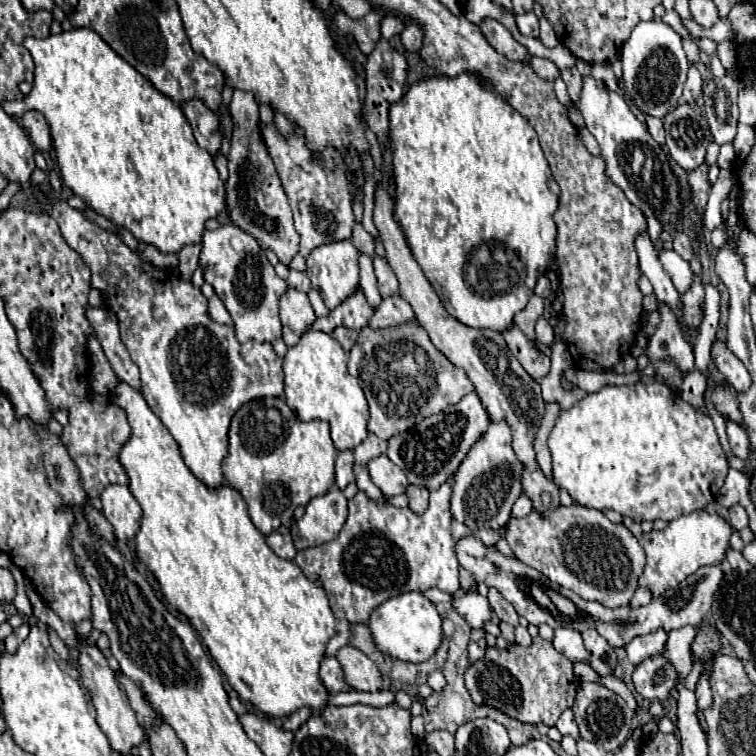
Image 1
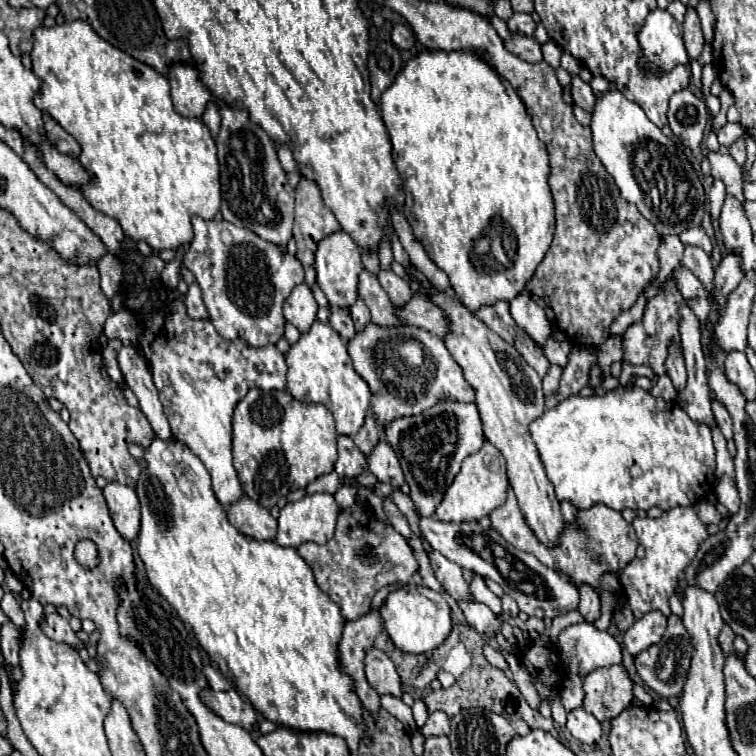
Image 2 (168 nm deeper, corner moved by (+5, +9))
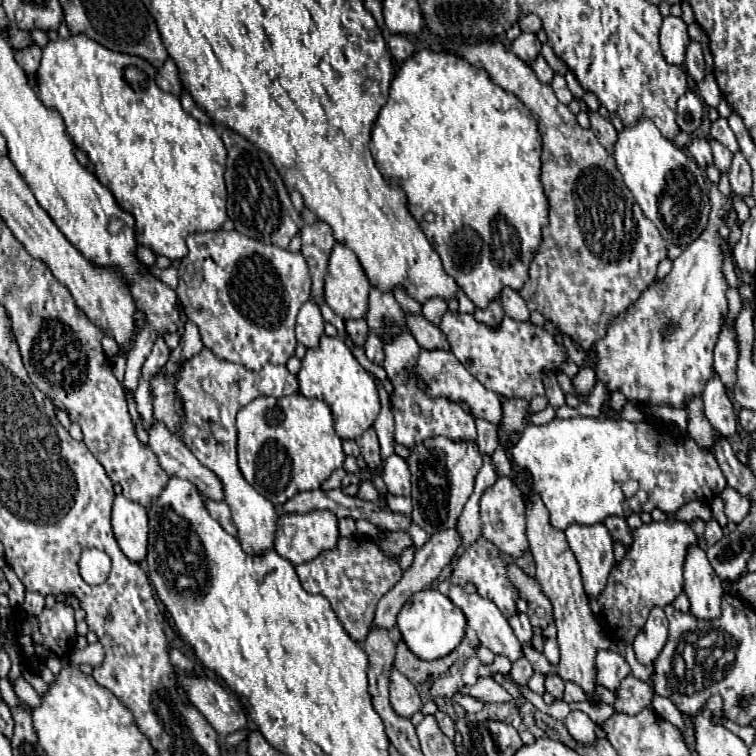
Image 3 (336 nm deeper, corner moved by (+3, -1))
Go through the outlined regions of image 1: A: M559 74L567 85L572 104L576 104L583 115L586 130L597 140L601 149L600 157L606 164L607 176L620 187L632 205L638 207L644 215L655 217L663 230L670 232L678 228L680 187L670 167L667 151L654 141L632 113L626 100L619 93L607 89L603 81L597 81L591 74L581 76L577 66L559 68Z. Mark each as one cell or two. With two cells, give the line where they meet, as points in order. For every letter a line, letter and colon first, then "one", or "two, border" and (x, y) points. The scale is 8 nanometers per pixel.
A: two, border (582, 76), (580, 93), (577, 96), (576, 103)

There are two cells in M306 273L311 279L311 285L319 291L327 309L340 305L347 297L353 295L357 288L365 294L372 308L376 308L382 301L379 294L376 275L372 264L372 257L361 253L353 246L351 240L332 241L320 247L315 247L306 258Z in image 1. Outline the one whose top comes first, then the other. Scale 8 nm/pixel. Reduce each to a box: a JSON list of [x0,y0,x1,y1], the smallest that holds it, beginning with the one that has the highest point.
[[306,240,360,309],[358,252,382,308]]

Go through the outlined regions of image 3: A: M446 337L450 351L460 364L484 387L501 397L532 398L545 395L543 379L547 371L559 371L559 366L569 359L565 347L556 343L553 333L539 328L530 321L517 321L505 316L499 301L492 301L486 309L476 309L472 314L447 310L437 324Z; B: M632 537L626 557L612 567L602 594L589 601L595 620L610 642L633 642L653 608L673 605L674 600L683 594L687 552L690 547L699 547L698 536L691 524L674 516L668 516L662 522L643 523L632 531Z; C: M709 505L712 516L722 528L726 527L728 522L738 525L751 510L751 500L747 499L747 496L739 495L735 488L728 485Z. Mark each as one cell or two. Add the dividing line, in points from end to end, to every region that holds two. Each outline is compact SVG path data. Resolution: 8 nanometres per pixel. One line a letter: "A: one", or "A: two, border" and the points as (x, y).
A: two, border (473, 315), (475, 319), (489, 327), (496, 326), (505, 316)
B: one
C: two, border (719, 495), (723, 501), (724, 514), (729, 521)

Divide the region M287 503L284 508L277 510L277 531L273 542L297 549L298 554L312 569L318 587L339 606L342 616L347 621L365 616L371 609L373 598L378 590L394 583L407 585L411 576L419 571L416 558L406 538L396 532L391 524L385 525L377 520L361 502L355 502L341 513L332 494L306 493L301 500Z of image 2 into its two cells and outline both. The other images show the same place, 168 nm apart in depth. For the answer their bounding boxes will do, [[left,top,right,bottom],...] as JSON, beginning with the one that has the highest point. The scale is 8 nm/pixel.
[[273,493,339,549],[297,501,419,621]]

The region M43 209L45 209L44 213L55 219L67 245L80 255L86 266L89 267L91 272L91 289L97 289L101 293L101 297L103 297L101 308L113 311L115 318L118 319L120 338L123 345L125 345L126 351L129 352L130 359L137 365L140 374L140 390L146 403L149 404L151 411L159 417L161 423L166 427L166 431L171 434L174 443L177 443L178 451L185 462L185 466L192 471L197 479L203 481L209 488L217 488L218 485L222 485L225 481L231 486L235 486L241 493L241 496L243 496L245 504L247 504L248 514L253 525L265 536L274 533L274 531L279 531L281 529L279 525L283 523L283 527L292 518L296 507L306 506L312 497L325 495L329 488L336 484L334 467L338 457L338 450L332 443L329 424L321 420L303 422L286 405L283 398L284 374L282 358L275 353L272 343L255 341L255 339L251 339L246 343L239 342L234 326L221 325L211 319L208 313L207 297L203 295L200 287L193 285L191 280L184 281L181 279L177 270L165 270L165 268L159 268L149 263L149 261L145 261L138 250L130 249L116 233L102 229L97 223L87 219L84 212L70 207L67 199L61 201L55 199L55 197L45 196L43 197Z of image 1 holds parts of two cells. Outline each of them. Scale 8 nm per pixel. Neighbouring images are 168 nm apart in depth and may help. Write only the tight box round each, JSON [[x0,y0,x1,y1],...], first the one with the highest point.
[[43,196,284,488],[221,397,338,536]]

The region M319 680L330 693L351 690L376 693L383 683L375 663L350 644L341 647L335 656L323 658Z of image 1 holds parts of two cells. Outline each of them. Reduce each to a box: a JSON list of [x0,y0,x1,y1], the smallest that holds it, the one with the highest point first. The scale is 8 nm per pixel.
[[335,644,382,693],[319,656,351,692]]

